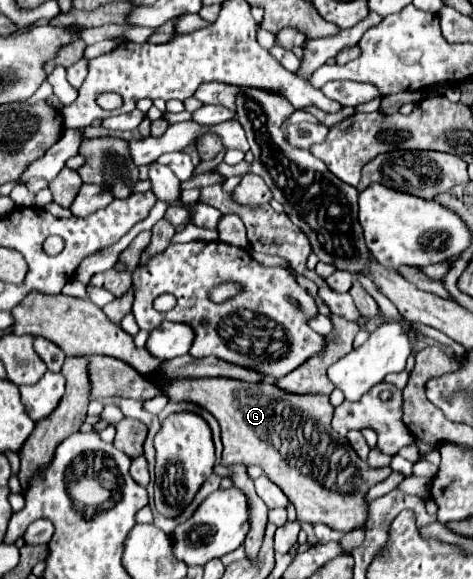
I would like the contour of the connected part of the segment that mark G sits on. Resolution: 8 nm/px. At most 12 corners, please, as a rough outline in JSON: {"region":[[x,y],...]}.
{"region":[[237,379],[159,383],[221,425],[297,519],[353,531],[391,475],[331,429],[327,395]]}

